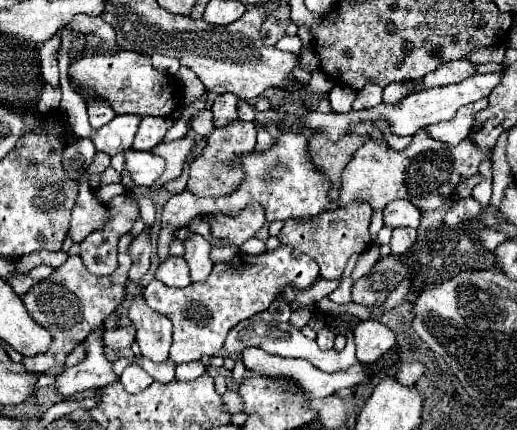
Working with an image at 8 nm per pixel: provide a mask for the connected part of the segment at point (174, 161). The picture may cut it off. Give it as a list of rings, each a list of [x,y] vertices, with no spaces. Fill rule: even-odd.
[[[181,137],[177,141],[171,141],[171,143],[161,143],[157,145],[151,153],[163,157],[167,161],[167,167],[163,171],[163,175],[157,179],[157,185],[153,185],[151,189],[159,189],[165,181],[173,181],[181,175],[185,163],[193,157],[193,147],[195,147],[195,139],[191,137]]]

